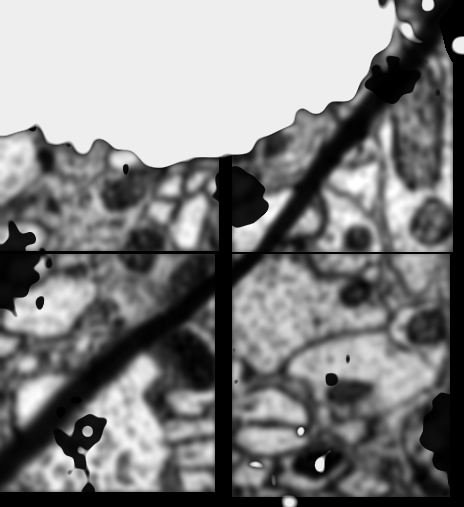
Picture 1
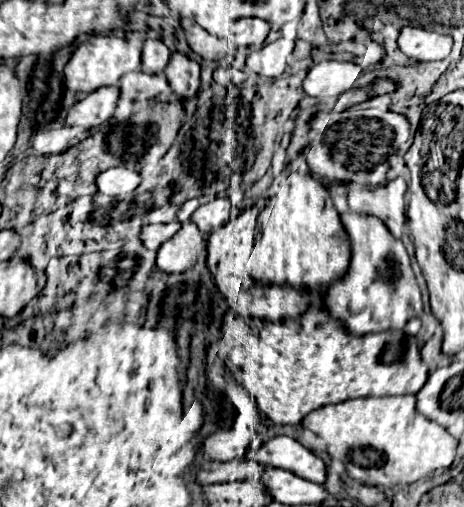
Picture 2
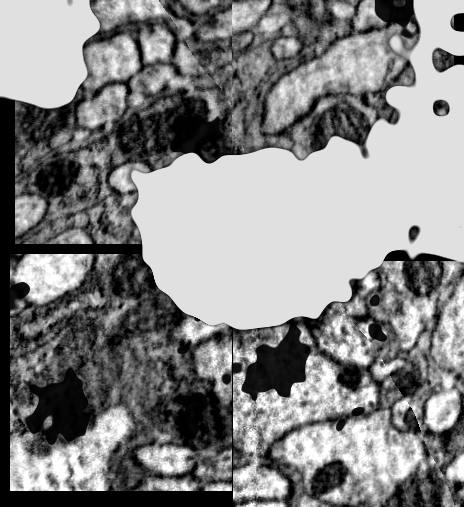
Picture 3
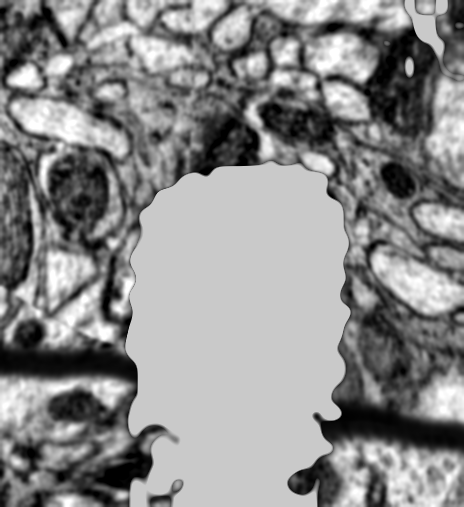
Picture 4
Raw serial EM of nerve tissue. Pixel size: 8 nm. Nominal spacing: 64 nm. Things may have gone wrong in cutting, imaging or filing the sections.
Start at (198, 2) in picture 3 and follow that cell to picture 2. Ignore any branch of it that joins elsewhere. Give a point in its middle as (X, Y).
(202, 43)

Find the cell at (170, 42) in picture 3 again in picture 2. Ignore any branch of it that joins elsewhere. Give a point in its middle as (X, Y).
(155, 54)

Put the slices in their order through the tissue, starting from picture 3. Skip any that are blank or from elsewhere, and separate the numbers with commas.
3, 4, 1, 2

